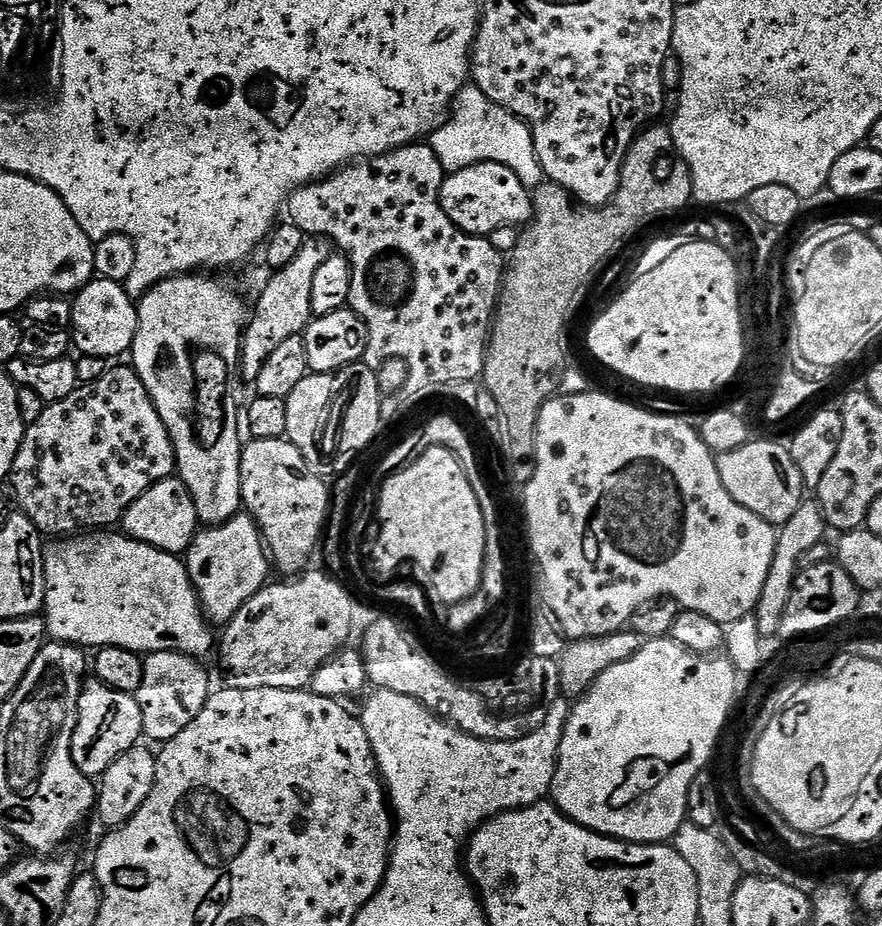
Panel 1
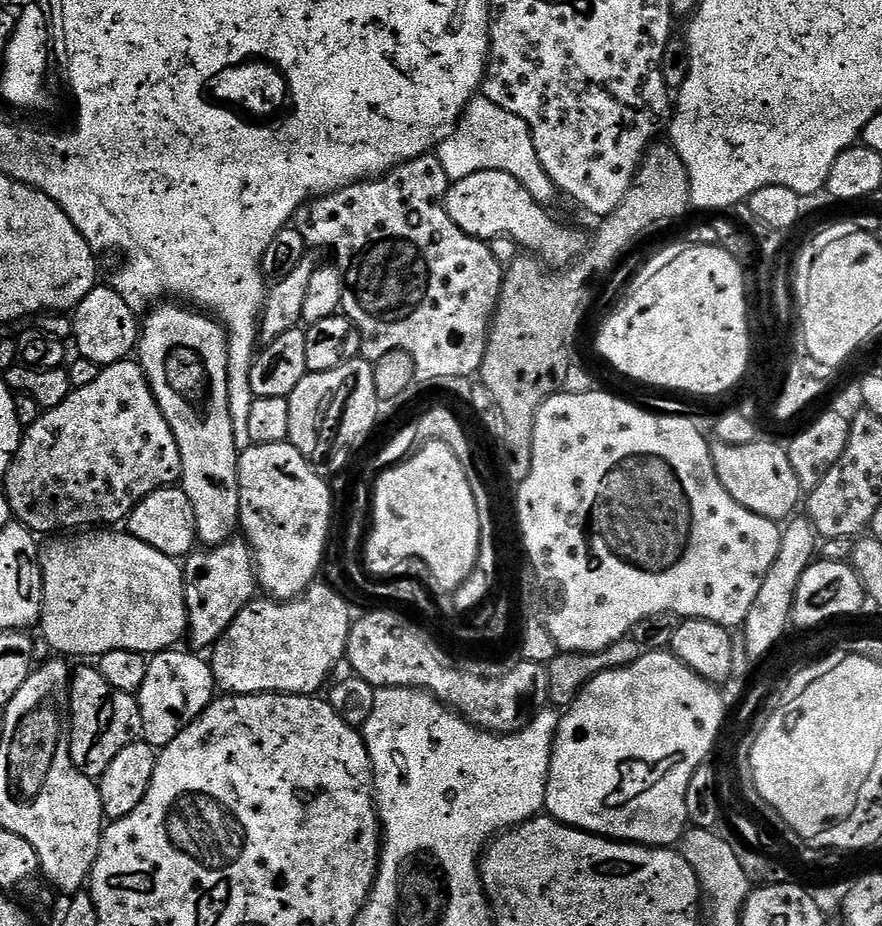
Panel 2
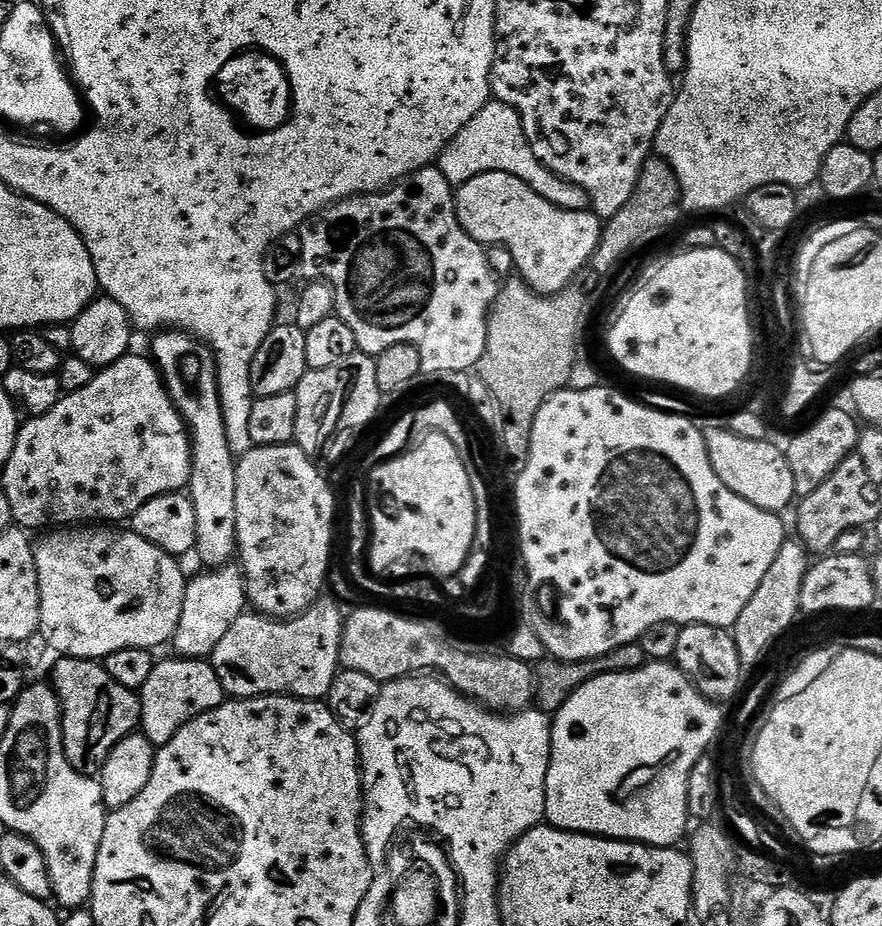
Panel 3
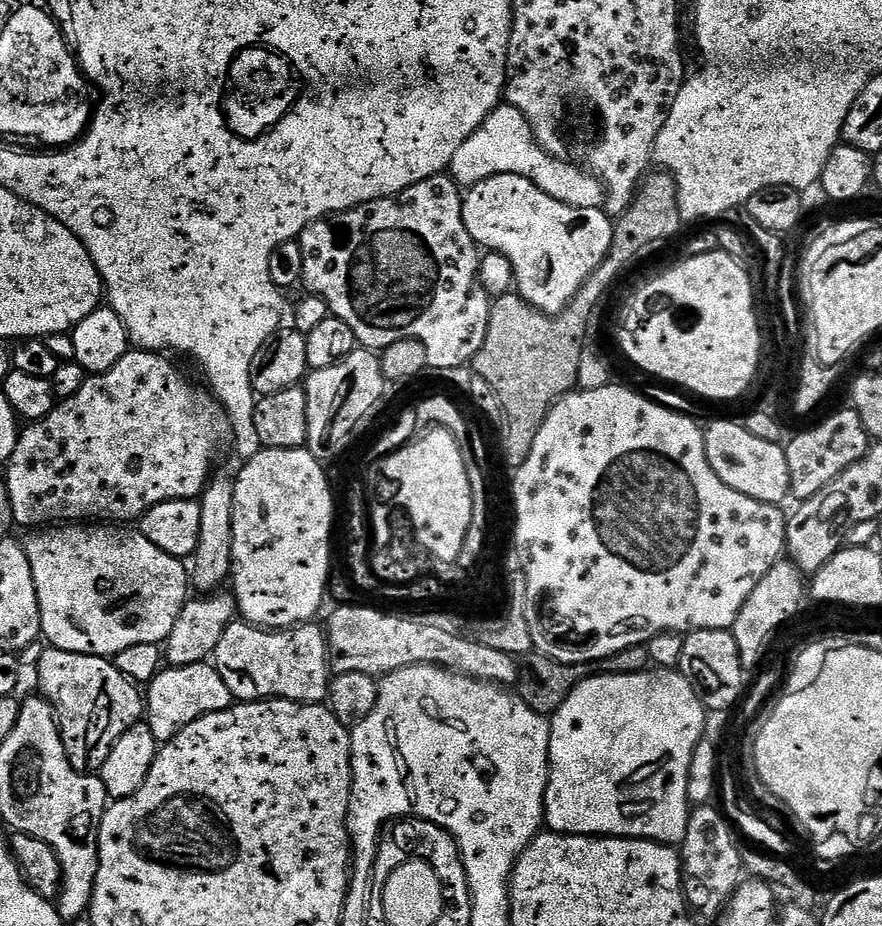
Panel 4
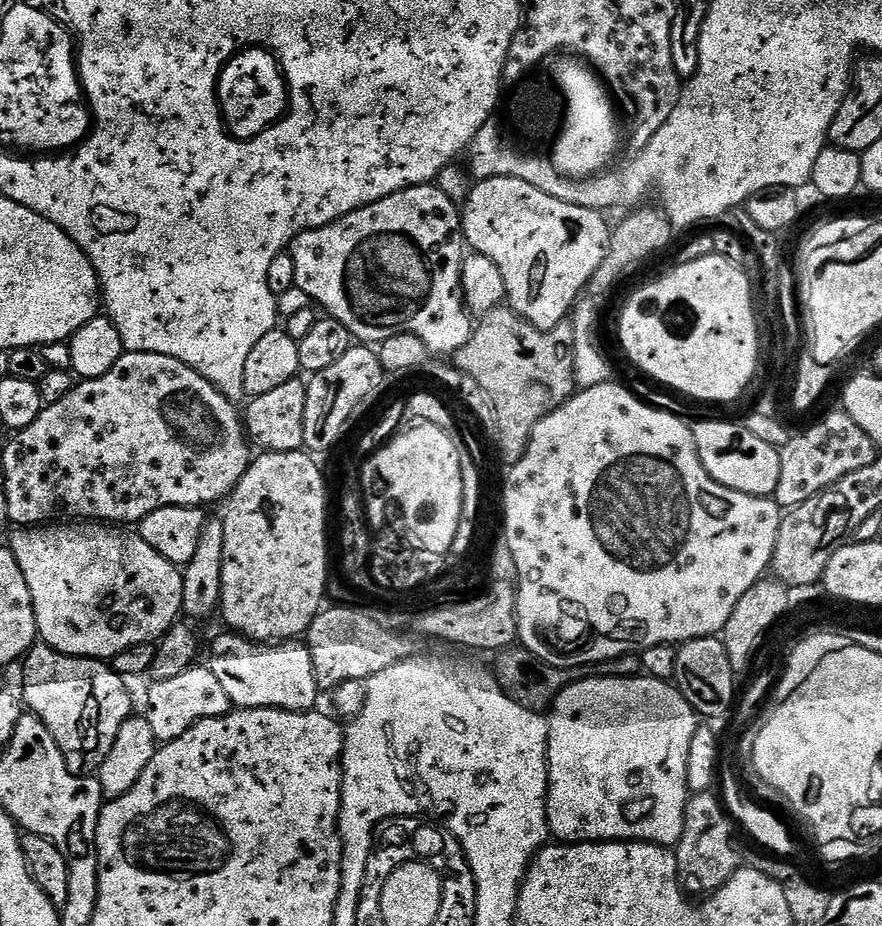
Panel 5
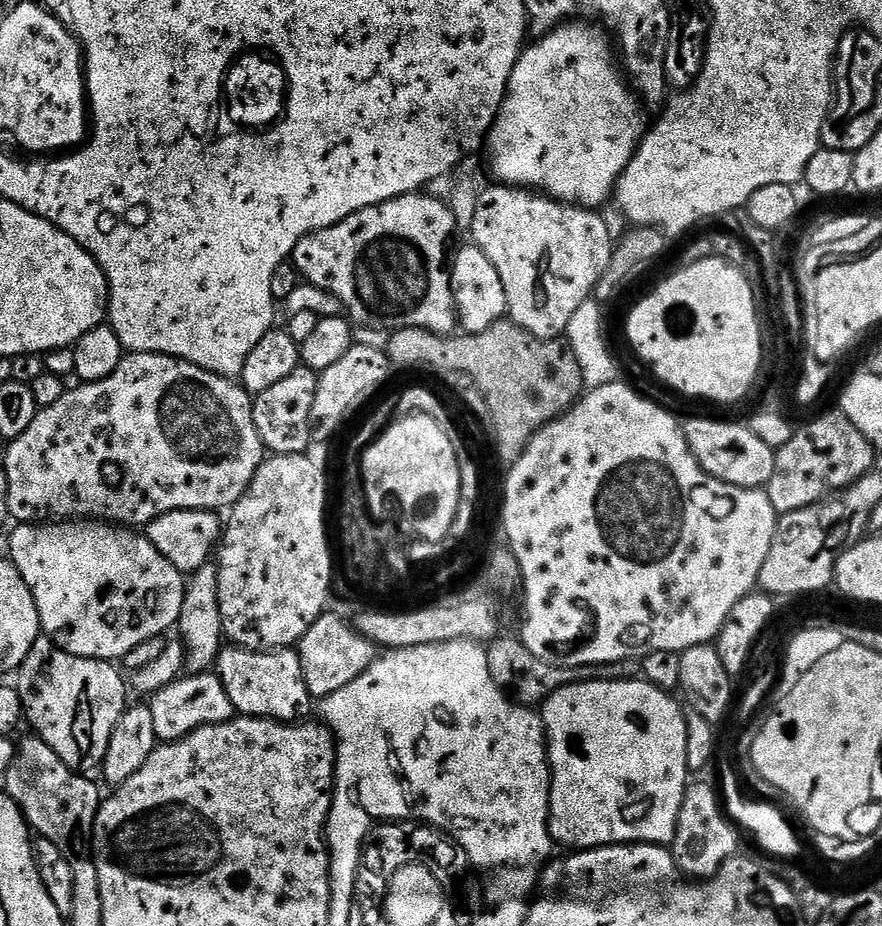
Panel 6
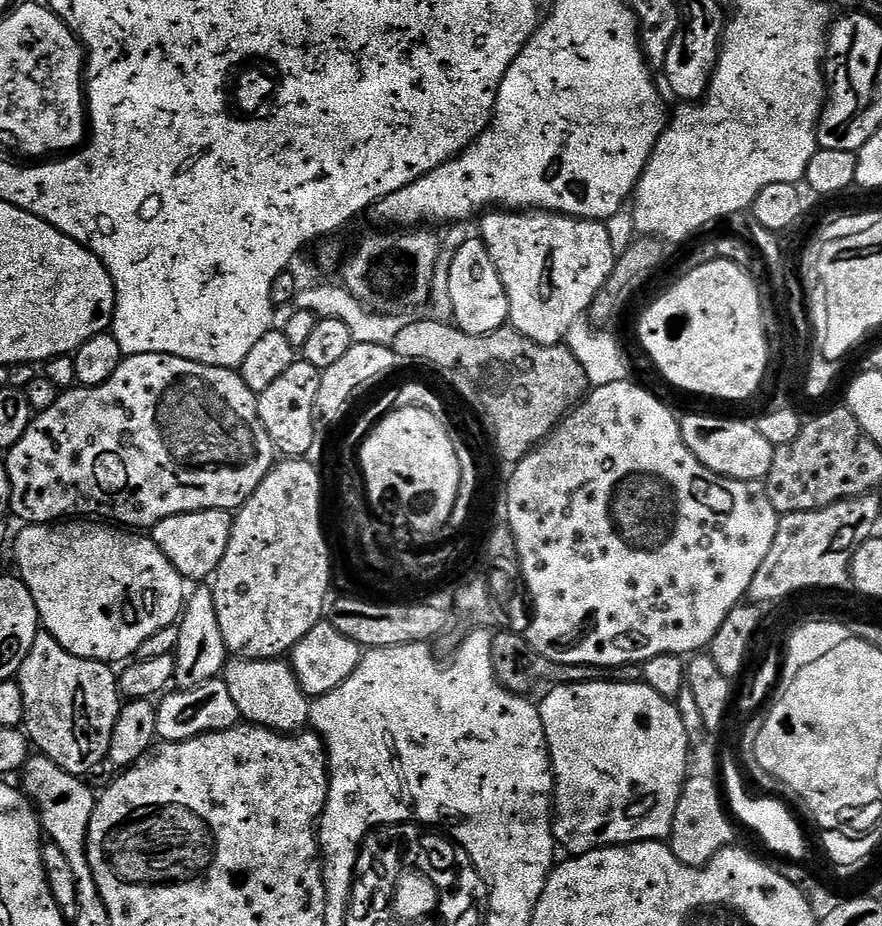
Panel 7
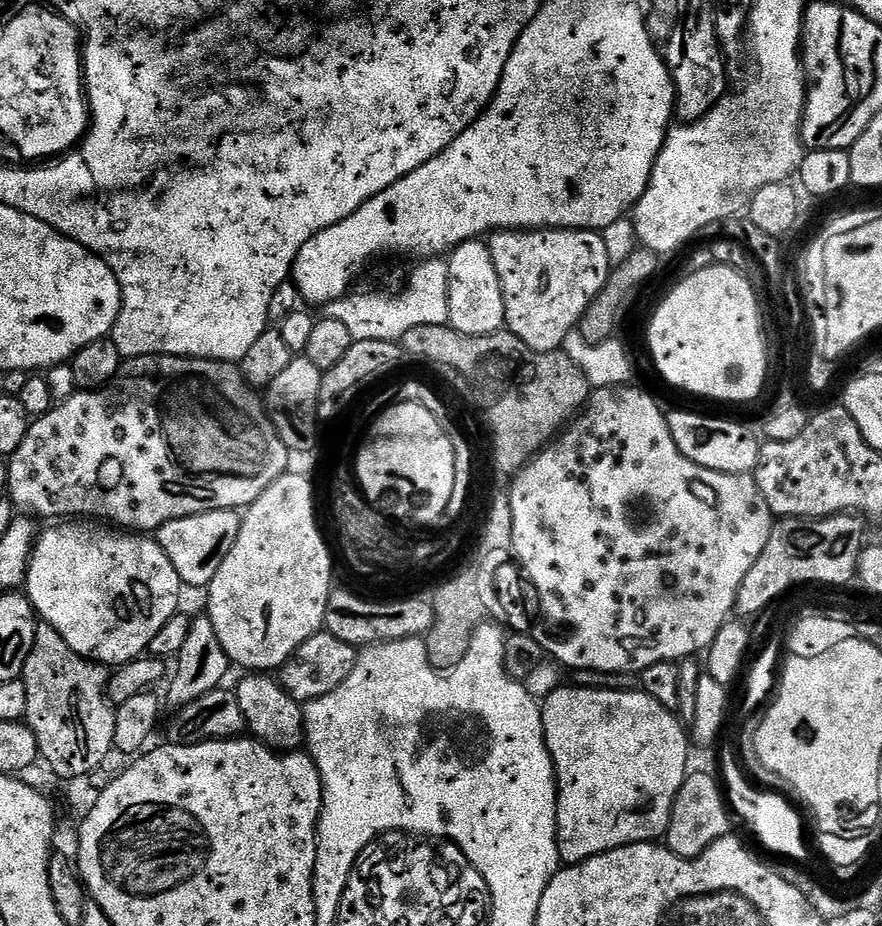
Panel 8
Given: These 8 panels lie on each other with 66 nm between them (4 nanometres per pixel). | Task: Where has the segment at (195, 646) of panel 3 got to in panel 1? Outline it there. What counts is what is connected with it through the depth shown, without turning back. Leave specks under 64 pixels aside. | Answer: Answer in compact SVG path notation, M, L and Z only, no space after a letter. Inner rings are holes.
M238 514L227 520L225 524L208 526L197 531L196 537L193 538L192 545L188 547L186 553L186 567L196 596L200 599L200 609L204 612L204 619L212 626L228 624L230 618L234 618L234 614L238 614L238 610L242 610L242 606L246 606L246 602L250 602L250 598L254 594L258 594L258 590L262 590L270 580L268 549L260 534L260 527L247 514Z

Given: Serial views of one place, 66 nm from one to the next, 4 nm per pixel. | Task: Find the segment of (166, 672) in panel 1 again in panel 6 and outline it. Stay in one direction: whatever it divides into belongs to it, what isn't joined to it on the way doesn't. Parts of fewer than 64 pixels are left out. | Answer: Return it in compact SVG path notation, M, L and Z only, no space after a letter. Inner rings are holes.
M215 674L185 675L154 693L150 707L154 714L156 739L160 742L181 740L194 730L211 724L224 724L237 715L235 706L230 702L230 694L226 694L226 686L222 686L219 676Z

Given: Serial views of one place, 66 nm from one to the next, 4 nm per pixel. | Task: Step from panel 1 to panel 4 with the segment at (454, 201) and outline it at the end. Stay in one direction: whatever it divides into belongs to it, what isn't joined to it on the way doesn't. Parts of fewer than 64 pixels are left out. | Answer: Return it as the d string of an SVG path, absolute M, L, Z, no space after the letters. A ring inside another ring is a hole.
M498 174L486 178L486 182L478 182L472 188L467 189L463 193L463 197L462 222L466 226L466 230L470 230L470 238L474 238L474 242L481 249L502 254L510 262L510 266L514 268L515 291L530 306L534 306L539 312L545 312L548 316L558 315L576 297L578 290L588 281L588 277L594 274L594 270L598 270L598 266L608 257L608 251L612 249L612 239L616 233L614 220L604 211L603 207L591 208L590 210L571 208L558 202L558 198L550 198L550 194L538 190L538 186L534 186L534 182L530 182L530 178L522 178L518 174Z

